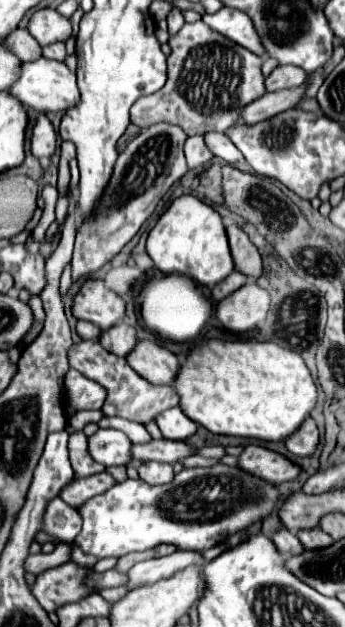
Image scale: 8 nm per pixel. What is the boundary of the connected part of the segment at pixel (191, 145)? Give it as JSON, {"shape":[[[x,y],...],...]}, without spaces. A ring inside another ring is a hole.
{"shape":[[[198,134],[198,136],[190,136],[184,144],[184,152],[186,152],[186,160],[188,160],[188,166],[194,170],[198,166],[206,166],[208,160],[210,160],[210,152],[204,144],[204,136]]]}

